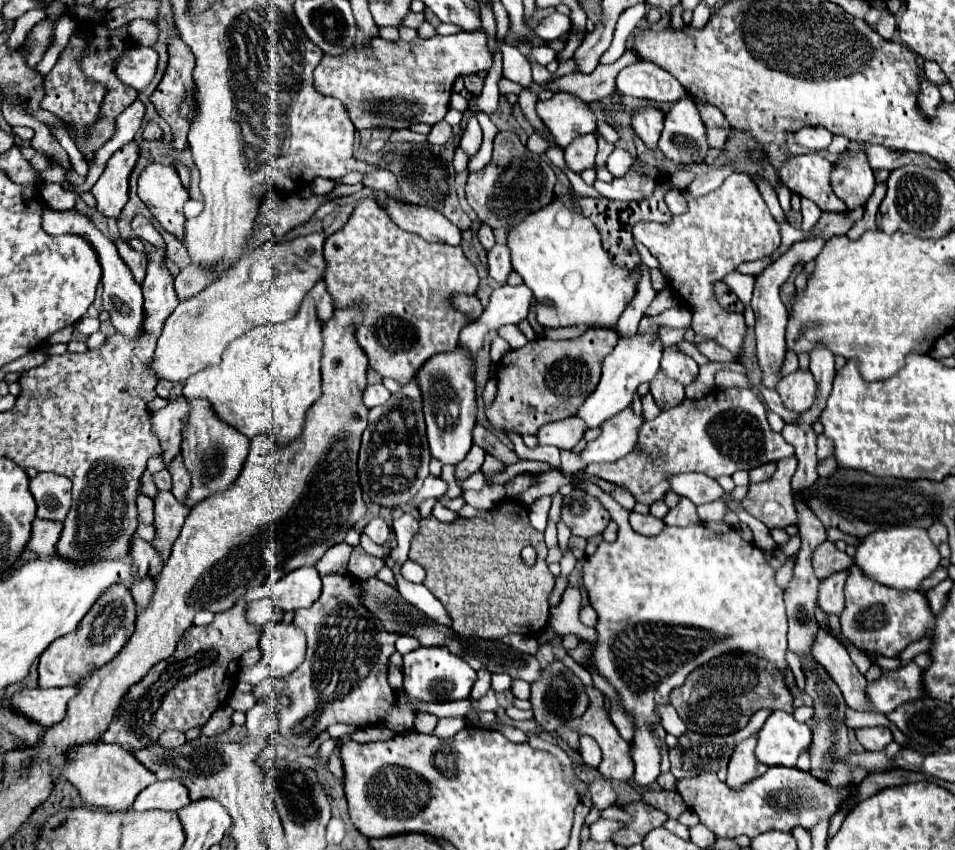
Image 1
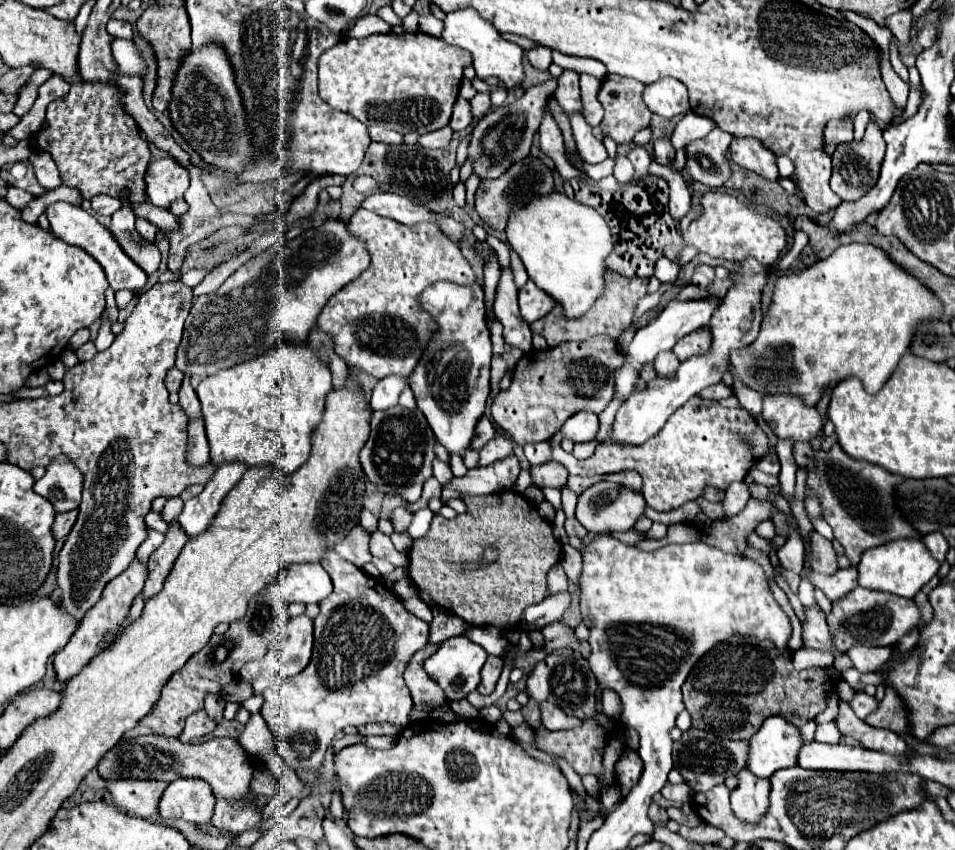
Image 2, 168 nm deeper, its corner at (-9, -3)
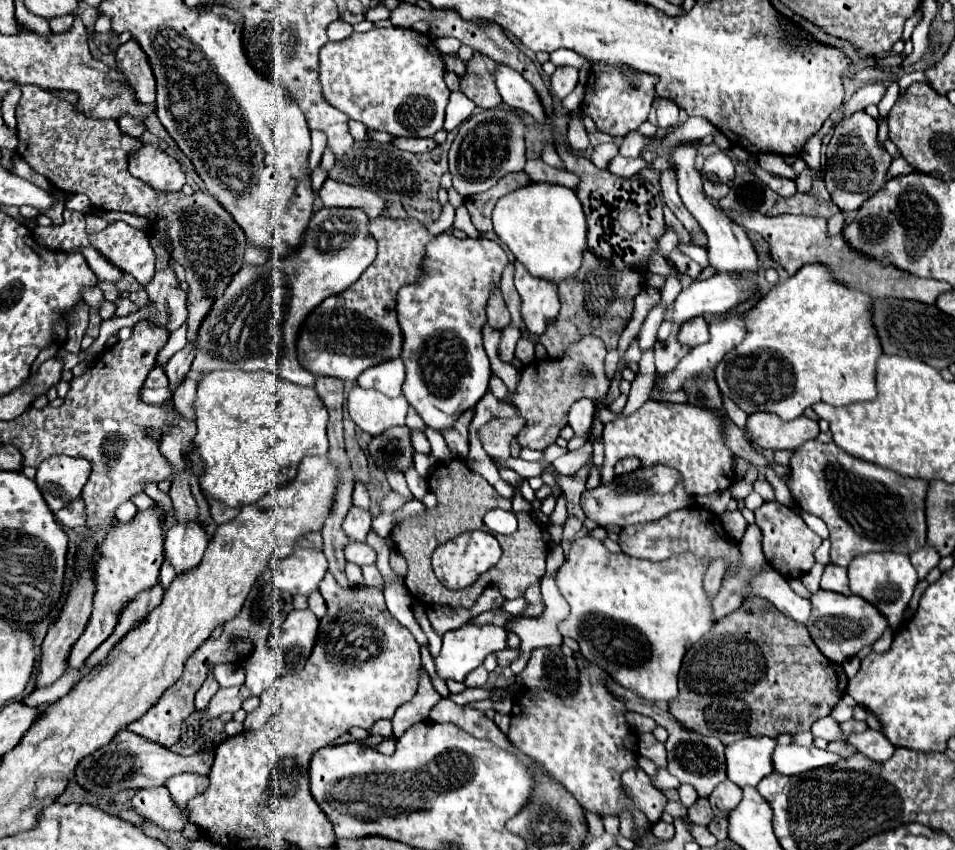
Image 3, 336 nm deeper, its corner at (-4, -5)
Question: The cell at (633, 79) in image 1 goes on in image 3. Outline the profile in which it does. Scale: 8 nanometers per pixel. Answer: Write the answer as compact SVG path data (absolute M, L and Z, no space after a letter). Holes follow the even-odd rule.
M657 96L655 98L655 108L657 108L659 130L669 130L669 128L679 124L679 106L673 100L669 100L665 96Z

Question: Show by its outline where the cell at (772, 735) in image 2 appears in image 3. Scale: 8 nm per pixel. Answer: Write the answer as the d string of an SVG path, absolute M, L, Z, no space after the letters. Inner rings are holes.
M749 736L739 742L725 746L727 756L727 778L737 786L757 786L765 776L773 772L773 750L775 738Z

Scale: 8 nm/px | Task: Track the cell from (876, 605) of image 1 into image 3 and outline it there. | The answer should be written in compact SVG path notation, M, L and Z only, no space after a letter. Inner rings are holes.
M817 590L811 598L811 604L813 604L813 616L809 618L807 630L817 648L835 664L853 658L865 646L873 646L875 640L879 640L881 634L889 628L887 618L879 612L879 608L875 608L871 602L855 594L845 596L837 592Z

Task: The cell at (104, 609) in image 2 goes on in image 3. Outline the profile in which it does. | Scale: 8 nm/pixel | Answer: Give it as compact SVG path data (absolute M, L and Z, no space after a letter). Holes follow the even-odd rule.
M159 508L137 512L135 520L119 522L117 528L109 532L105 540L101 540L99 558L97 558L97 588L95 588L95 598L93 598L93 614L81 638L71 646L71 652L67 656L69 668L81 668L87 656L113 632L117 624L117 616L123 610L123 606L131 598L135 598L139 590L157 584L159 568L163 562L163 540L165 536L161 528Z

